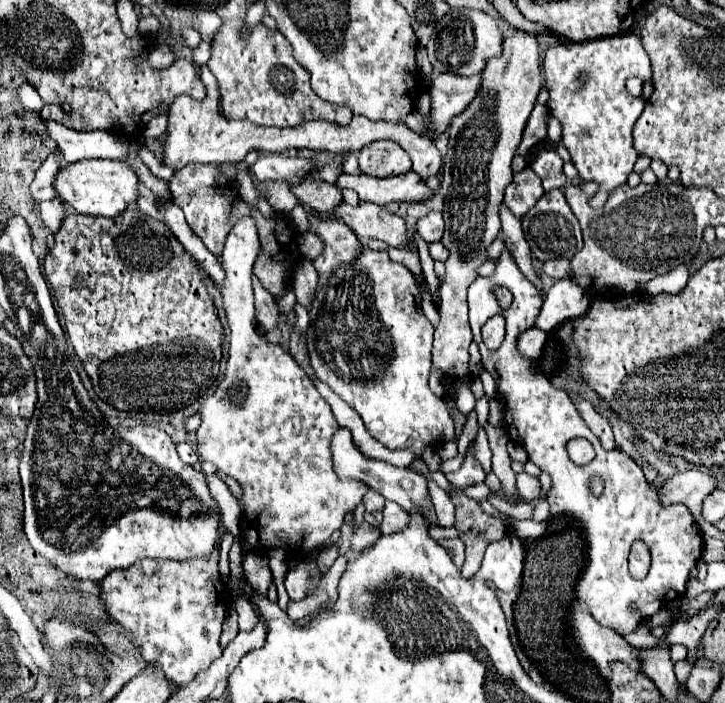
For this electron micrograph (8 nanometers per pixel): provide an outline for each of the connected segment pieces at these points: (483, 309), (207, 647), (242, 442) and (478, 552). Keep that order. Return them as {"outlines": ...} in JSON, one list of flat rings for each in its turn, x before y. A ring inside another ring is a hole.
{"outlines":[[[508,249,502,251,498,265,496,265,496,273,492,277,478,277,470,289,468,289,468,307,470,307,470,327,474,333,474,341,480,347,481,361,486,369,495,379,496,389,504,395,506,399,506,409,504,409,504,419,506,419,506,427,516,431,516,441,518,445,524,447,524,451,528,453,528,461,532,461,534,465,538,465,542,469,542,473,548,473,552,479,552,489,548,493,548,503,550,503,550,513,552,515,570,515,576,521,580,521,582,529,584,529,584,541,586,541,586,565,578,577,578,585,576,585,576,601,580,605,584,605,588,609,588,613,600,623,606,625,610,629,614,629,618,635,630,635,632,631,636,631,642,621,646,621,650,615,654,615,656,611,662,609,662,605,670,603,672,599,676,599,678,595,682,595,686,591,686,583,688,583,688,575,690,569,696,565,696,561,702,555,702,535,700,529,696,525,696,521,692,519,690,511,686,505,682,503,674,503,674,505,664,505,660,501,660,489,654,487,652,483,646,481,642,469,622,451,614,449,614,451,604,451,598,437,586,427,584,419,578,415,574,403,570,401,568,393,554,387,544,375,534,373,532,371,532,361,524,359,518,351,516,351,516,337,530,329,534,325,536,315,540,313,542,307,542,295,536,289,534,283,530,283,522,271,518,269,518,265,514,265,514,259,510,257],[496,287,508,287,514,295,512,305,502,311,498,301,496,301],[502,313,506,319,506,339,502,343,500,349,496,351,488,351,486,345,482,343,482,335,480,329,484,325,484,321,488,321,492,315],[572,437,584,437,594,445,596,457,592,463,588,463,586,467,576,465,574,461,570,461,568,453,566,453,566,441],[590,475,602,475,606,481,604,493,600,497,594,497,588,491,588,479],[634,541,644,541,652,553,652,565,650,571,646,575,646,579,634,579,628,573,628,553],[630,601,638,603,638,615,630,615]],[[220,541,210,557,192,557,190,561,142,559,100,581,100,599,108,617,138,641,142,659,158,665,172,687,188,685,222,653,218,641,232,597,220,581,218,563]],[[250,215,242,217,234,227,232,231,228,233,226,237,226,243,224,243,224,251,222,251,222,263,224,263,224,271,226,271,226,281,224,281,224,287,222,287,222,297,224,297,224,309,226,309,226,315,228,315,228,323,230,323,230,351,228,351,228,365,226,365,226,377,224,381,220,383,220,387,214,391,214,395,210,395,202,405,200,405,200,415,202,415,202,423,196,431,196,437,198,437,198,443,196,443,196,449,200,453,200,459,202,461,210,461,214,463,220,471,228,473,230,477,234,477,240,487,242,487,242,497,240,497,240,505,244,509,244,513,240,515,240,541,242,541,242,547,244,547,244,553,270,553,272,549,284,549,286,557,288,559,300,559,300,557,306,557,306,555,312,555,314,551,320,551,320,547,324,547,332,533,336,529,342,527,344,523,344,515,348,511,352,511,360,501,362,497,366,495,366,485,362,485,362,481,342,481,336,473,334,473,334,461,330,457,330,439,334,437,334,433,340,429,330,405,324,401,324,397,316,391,316,387,312,385,310,377,304,373,304,369,294,361,292,355,284,353,278,345,272,345,268,343,262,335,258,335,258,331,254,329,254,295,252,295,252,265,256,261,256,255,258,255,258,249,260,249,260,241,258,241,258,229,256,229,256,223]],[[450,495,450,499,456,505,454,527,464,533,460,539,466,543,466,561,462,565,462,575,470,579,480,569,486,545,506,535,506,523,502,519,486,515,474,499,468,499,464,495]]]}

